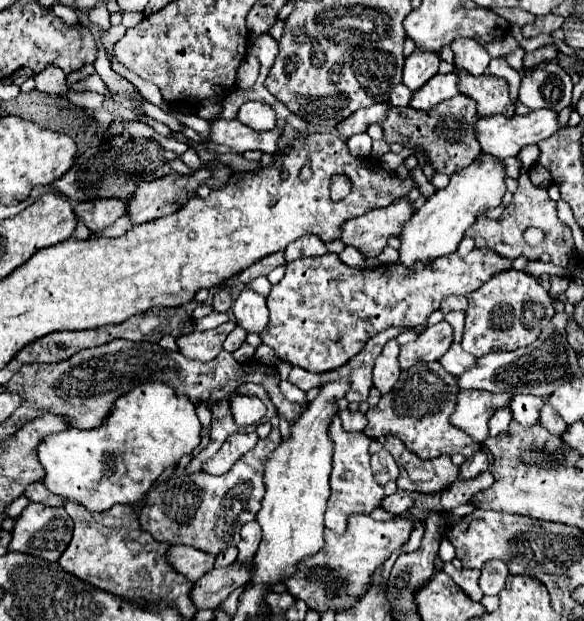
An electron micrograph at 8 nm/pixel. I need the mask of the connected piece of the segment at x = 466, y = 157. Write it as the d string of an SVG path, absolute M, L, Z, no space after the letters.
M457 95L453 99L447 99L427 111L417 111L413 107L391 107L383 125L383 139L391 143L401 143L403 147L415 147L421 145L429 151L431 163L435 171L453 175L459 169L465 169L473 159L481 153L477 147L477 139L473 139L473 123L477 119L475 101Z

